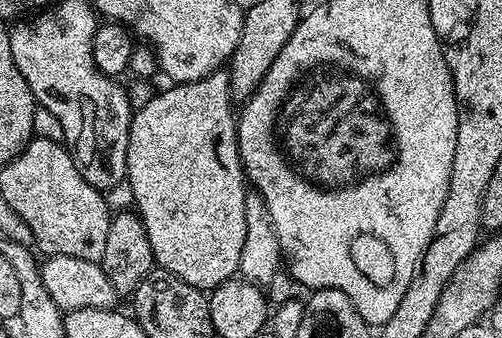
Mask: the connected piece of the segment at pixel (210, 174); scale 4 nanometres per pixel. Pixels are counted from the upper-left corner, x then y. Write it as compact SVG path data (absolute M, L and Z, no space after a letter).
M217 71L197 81L172 83L167 87L169 89L152 95L144 107L133 112L128 136L128 150L126 151L126 167L128 168L126 179L130 183L130 188L134 190L135 212L140 214L142 223L146 227L146 235L150 239L153 262L159 268L173 273L178 279L182 279L194 287L211 291L217 285L224 281L231 281L233 277L237 276L242 259L242 242L246 240L246 178L244 165L240 161L240 148L236 142L237 114L234 112L230 79L227 72Z

